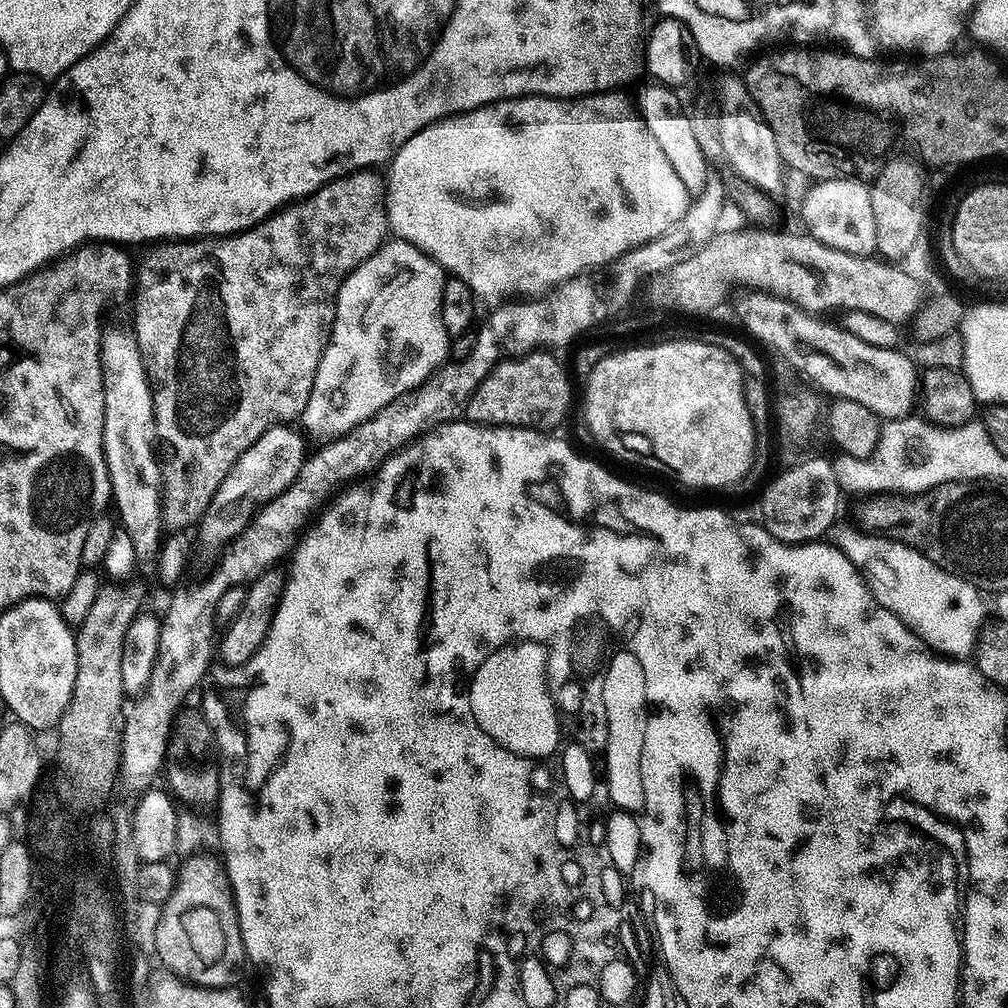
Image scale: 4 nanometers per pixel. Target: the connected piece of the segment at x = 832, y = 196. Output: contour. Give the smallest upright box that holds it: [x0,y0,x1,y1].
[800,176,878,256]

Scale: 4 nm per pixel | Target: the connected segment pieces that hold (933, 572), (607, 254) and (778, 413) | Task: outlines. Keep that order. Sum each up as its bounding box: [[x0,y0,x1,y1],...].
[[830,522,985,658],[386,90,690,306],[772,356,829,467]]

